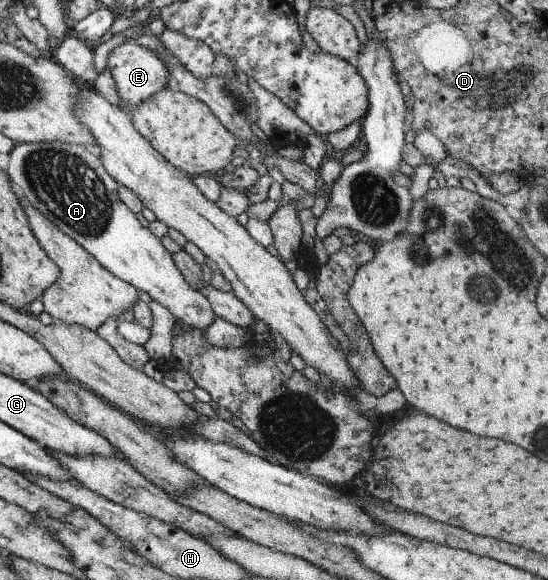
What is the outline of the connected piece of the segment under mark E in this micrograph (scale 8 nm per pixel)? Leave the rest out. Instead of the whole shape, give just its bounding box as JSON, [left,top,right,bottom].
[106,40,171,109]

